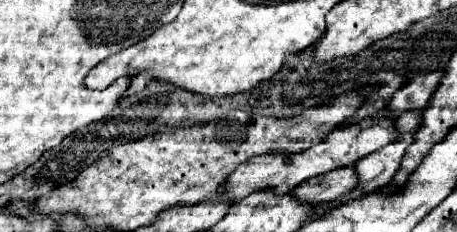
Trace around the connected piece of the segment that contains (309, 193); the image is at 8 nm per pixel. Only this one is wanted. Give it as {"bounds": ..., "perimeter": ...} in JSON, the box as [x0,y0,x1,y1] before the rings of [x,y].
{"bounds":[292,166,358,202],"perimeter":[[[344,166],[338,170],[332,170],[330,174],[320,174],[318,178],[310,178],[302,182],[302,186],[294,188],[292,194],[306,202],[330,202],[340,196],[350,194],[358,186],[358,174],[354,166]]]}

